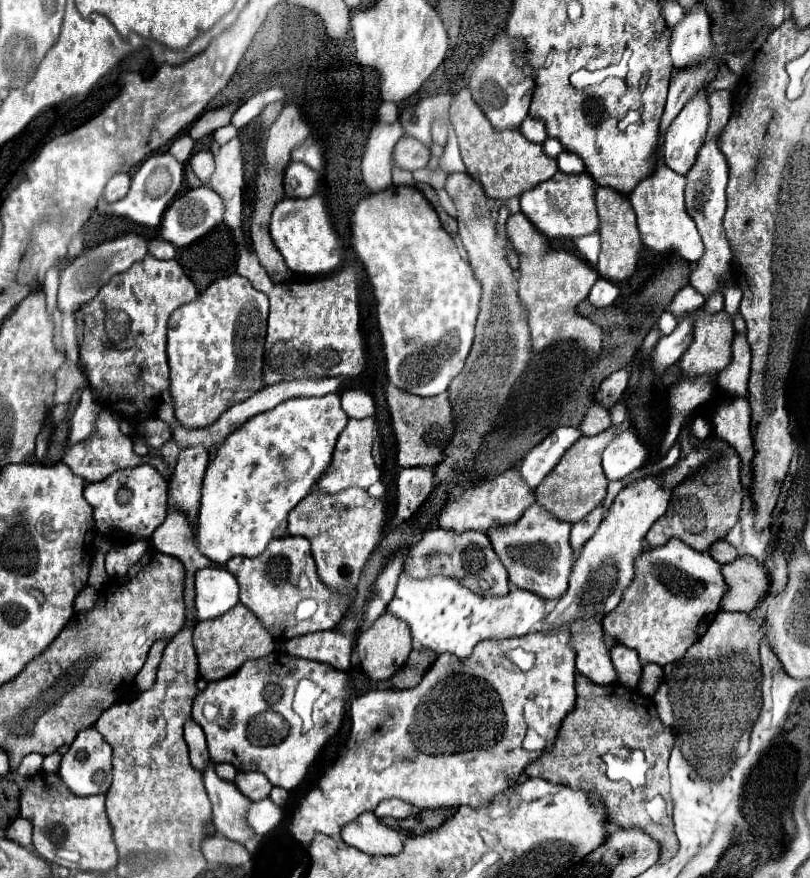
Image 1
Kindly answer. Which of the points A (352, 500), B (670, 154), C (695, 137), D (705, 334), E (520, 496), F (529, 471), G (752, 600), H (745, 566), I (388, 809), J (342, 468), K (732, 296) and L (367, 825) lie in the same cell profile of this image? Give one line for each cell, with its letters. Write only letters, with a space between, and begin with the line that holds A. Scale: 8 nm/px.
A
B C
D
E
F
G H
I
J
K
L

